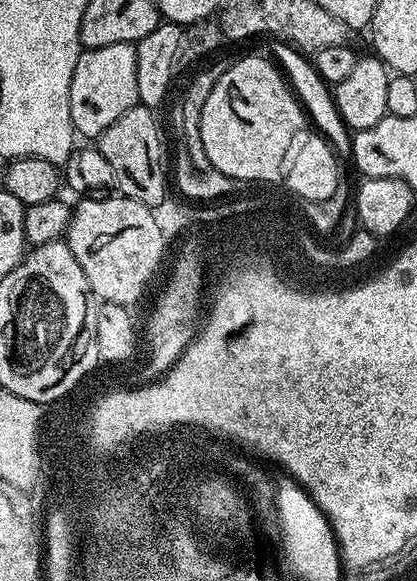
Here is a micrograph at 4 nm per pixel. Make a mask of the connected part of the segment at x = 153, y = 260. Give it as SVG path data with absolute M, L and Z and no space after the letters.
M121 194L113 195L79 199L82 201L78 205L73 205L70 223L66 225L64 242L72 250L76 262L80 262L80 270L84 270L84 278L88 278L90 291L99 301L134 306L134 303L145 294L150 279L157 274L158 267L166 256L168 239L164 234L160 234L151 205L141 204Z

